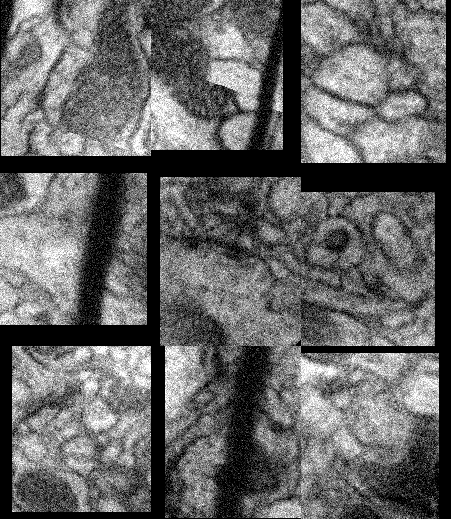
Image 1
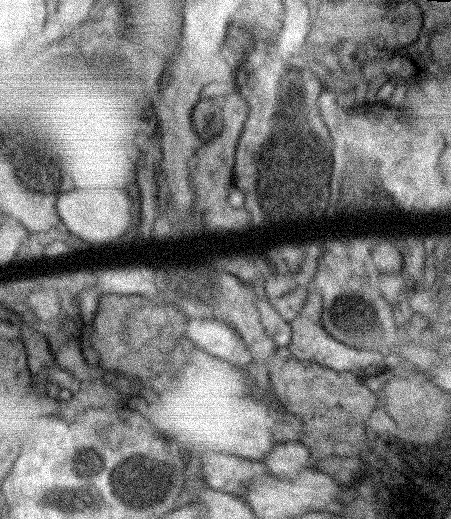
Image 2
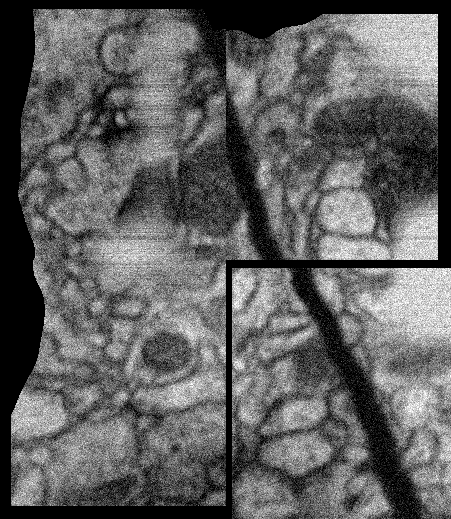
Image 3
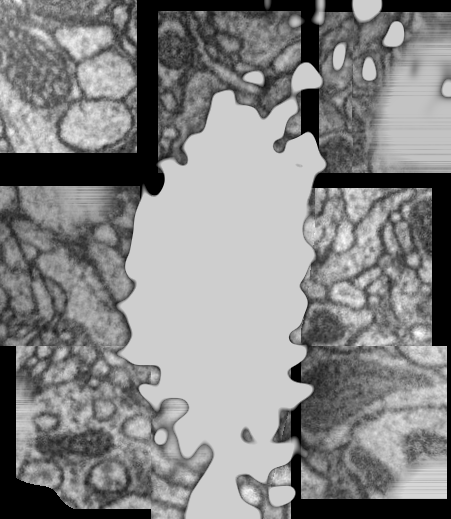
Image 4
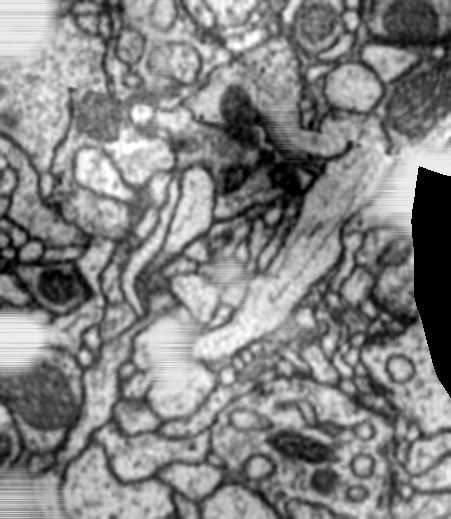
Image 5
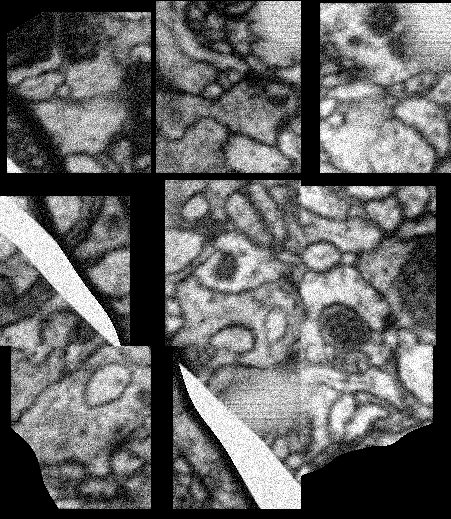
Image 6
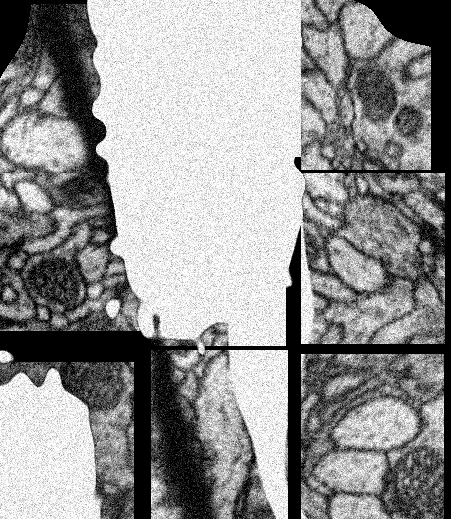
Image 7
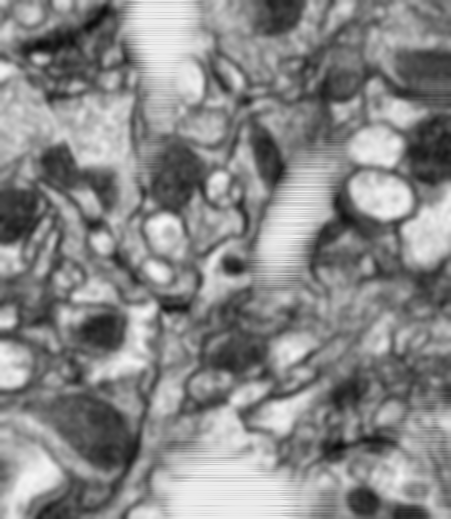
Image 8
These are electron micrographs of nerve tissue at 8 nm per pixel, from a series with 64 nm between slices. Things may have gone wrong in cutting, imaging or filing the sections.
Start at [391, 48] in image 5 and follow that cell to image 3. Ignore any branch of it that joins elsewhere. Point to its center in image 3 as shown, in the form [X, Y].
[347, 174]

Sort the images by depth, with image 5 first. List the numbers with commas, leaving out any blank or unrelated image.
5, 4, 8, 6, 7, 1, 2, 3

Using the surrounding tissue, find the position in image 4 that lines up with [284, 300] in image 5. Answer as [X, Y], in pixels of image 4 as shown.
[92, 328]

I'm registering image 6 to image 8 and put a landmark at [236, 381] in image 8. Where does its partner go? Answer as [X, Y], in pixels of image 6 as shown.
[304, 205]

